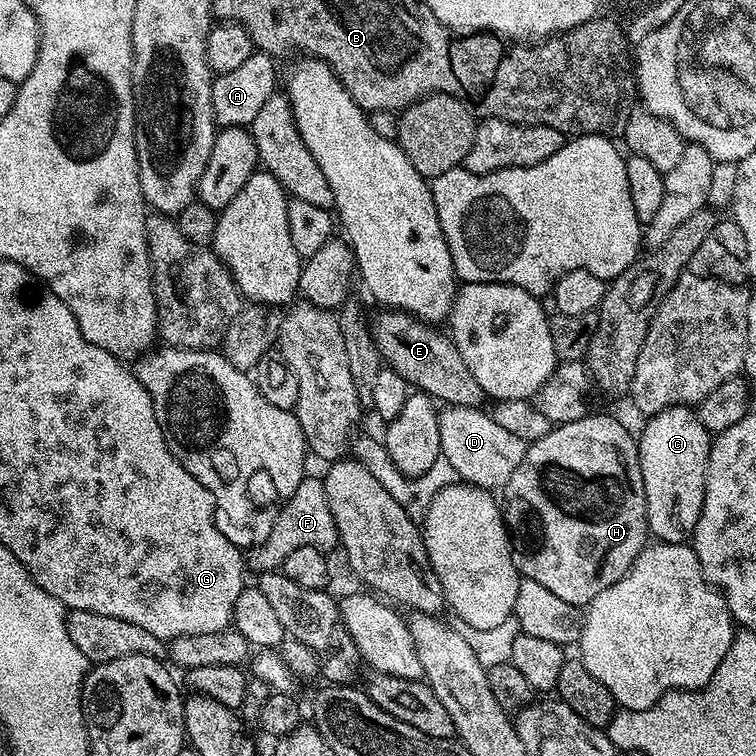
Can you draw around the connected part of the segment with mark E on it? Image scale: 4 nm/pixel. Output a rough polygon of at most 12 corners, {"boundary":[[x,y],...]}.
{"boundary":[[401,309],[373,342],[387,367],[445,405],[488,397],[451,337]]}

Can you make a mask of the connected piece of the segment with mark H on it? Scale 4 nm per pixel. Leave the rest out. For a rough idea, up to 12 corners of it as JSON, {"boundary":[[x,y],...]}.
{"boundary":[[557,424],[502,489],[512,562],[587,606],[650,540],[637,437]]}

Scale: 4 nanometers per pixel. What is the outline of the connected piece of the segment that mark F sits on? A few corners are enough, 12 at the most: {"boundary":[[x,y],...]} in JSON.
{"boundary":[[319,475],[282,505],[272,532],[246,556],[253,573],[283,569],[301,546],[338,537]]}

